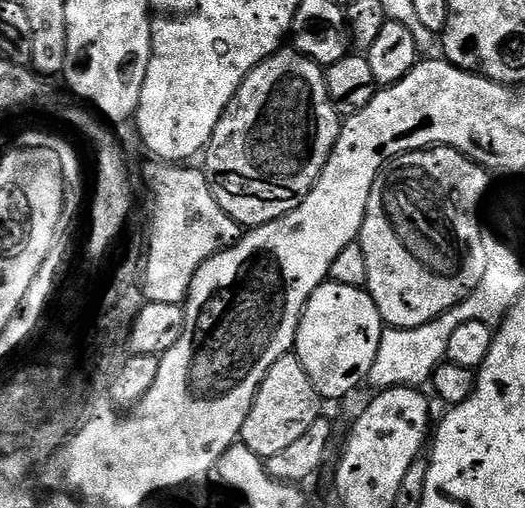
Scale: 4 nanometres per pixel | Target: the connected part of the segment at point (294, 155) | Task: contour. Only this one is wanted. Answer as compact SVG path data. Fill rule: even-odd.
M280 49L276 51L274 55L270 55L267 59L264 59L262 63L258 63L258 65L243 78L242 85L229 101L229 105L225 109L225 113L221 117L217 129L213 133L211 142L208 143L205 148L205 156L207 155L205 174L208 181L211 183L211 191L217 197L221 209L225 209L225 213L229 213L229 217L233 217L240 225L247 229L260 227L269 221L280 219L282 215L289 214L293 209L297 209L297 205L301 205L301 201L305 201L305 197L309 197L309 193L313 189L317 177L321 177L321 169L325 169L325 161L329 161L329 157L333 153L333 145L339 136L340 126L341 116L339 112L336 111L333 101L329 97L325 71L319 64L311 59L306 59L306 57L300 55L299 52L294 49Z

